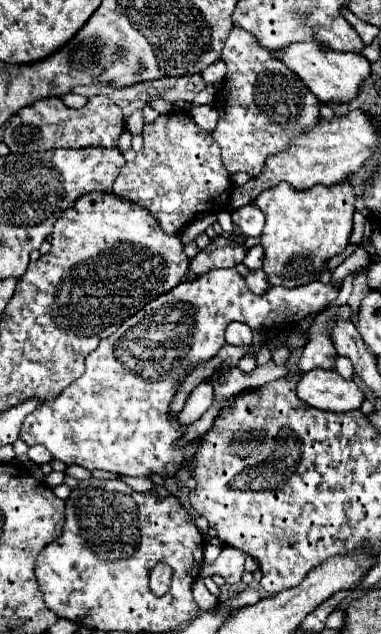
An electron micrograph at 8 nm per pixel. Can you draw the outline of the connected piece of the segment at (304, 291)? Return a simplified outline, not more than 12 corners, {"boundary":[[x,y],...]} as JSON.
{"boundary":[[235,268],[151,300],[21,424],[65,464],[175,476],[169,402],[225,328],[285,332],[337,298],[255,296]]}

